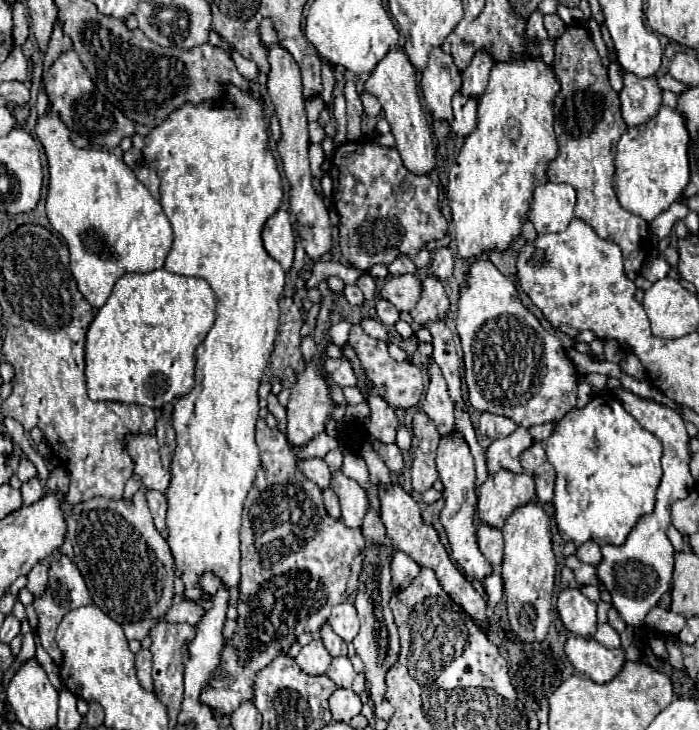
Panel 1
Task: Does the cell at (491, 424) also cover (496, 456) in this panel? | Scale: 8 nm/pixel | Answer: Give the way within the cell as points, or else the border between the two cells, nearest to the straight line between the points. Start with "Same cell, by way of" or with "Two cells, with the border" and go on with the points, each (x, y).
Two cells, with the border (493, 441), (508, 437), (509, 435), (511, 435), (511, 433), (513, 433), (513, 431), (515, 431), (515, 429), (517, 429), (518, 426)

